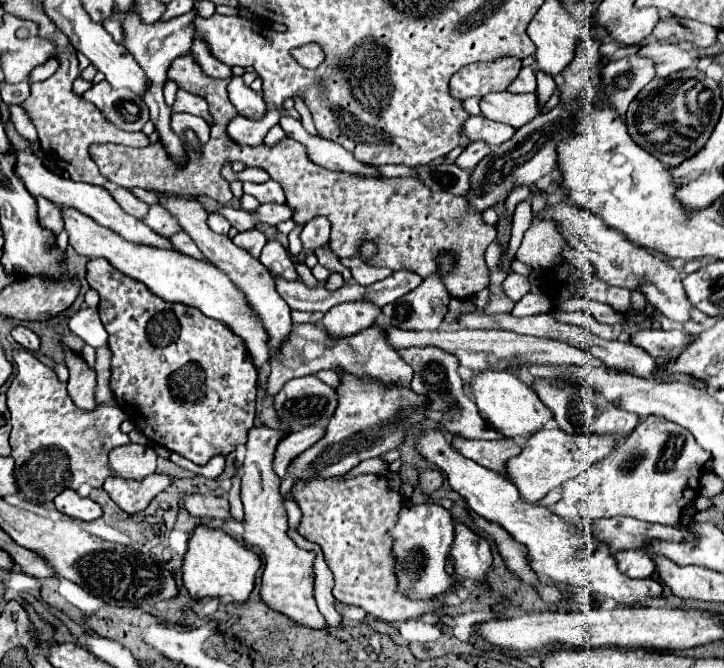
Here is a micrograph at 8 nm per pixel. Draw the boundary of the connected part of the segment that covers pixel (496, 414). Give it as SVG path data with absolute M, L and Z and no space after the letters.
M483 371L481 375L471 377L471 385L481 417L489 423L489 427L497 429L505 437L529 439L539 429L543 429L547 421L553 419L551 409L517 375L511 375L507 371Z

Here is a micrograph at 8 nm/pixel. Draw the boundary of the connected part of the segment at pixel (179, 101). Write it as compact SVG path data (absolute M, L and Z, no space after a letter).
M185 89L177 91L177 99L173 103L173 109L177 113L191 113L191 115L203 117L207 123L211 123L211 117L209 117L209 111L207 111L207 101L201 95L193 95Z

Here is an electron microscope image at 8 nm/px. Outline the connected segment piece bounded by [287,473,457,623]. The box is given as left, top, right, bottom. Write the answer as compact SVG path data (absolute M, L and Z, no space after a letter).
M363 473L351 479L297 479L289 489L287 499L295 501L301 509L297 531L307 537L307 541L321 545L325 561L335 575L333 595L341 603L363 607L369 615L389 623L441 611L447 605L447 597L455 591L457 583L451 583L451 589L443 595L425 601L409 599L407 595L399 593L395 557L391 557L393 541L389 529L397 523L405 497L399 491L389 489L387 477Z

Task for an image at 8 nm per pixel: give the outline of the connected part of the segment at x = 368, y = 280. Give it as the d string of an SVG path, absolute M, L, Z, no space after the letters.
M365 245L363 251L361 251L361 255L349 257L349 259L341 259L341 263L343 263L345 267L349 267L353 279L355 279L359 285L365 285L365 287L367 287L367 285L373 285L373 283L377 283L377 281L381 281L381 279L385 279L385 277L389 277L389 275L393 273L391 269L369 267L369 265L365 263L365 257L371 255L371 253L373 253L373 247L371 247L371 245Z

